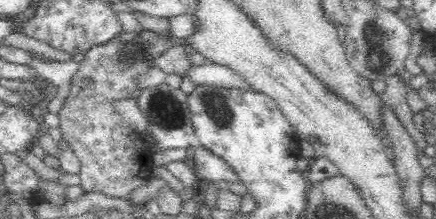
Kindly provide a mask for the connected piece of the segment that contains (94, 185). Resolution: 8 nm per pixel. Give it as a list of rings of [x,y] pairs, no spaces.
[[[143,29],[139,34],[125,30],[119,37],[113,38],[107,44],[93,46],[92,50],[87,50],[87,53],[83,54],[84,60],[71,78],[69,95],[58,116],[62,138],[71,144],[80,160],[78,175],[82,181],[80,186],[85,193],[98,192],[128,201],[133,190],[147,184],[153,167],[151,143],[147,142],[143,135],[133,130],[126,122],[123,122],[121,117],[112,111],[110,102],[113,99],[136,97],[139,90],[135,86],[134,78],[138,74],[143,74],[152,65],[152,58],[159,56],[175,43],[176,40],[171,36],[156,34],[146,29]]]

